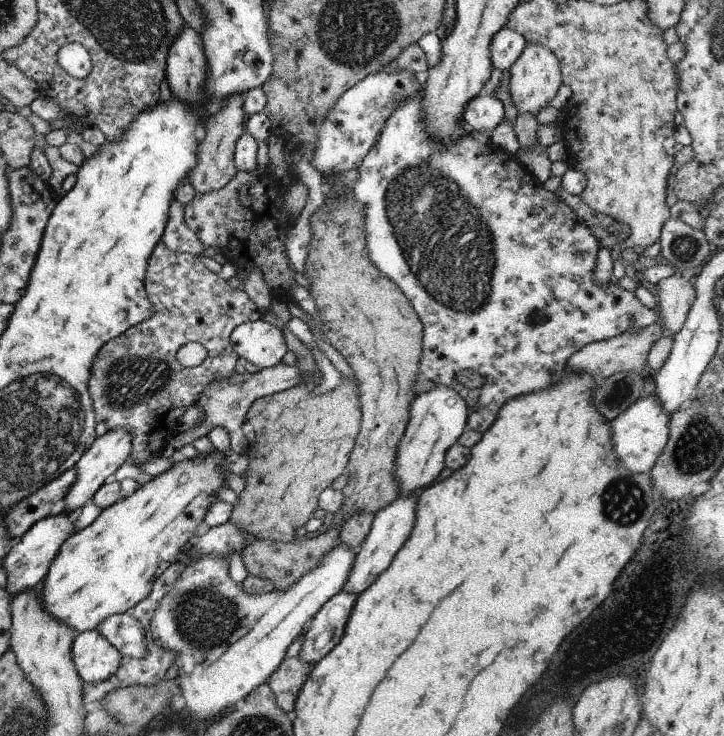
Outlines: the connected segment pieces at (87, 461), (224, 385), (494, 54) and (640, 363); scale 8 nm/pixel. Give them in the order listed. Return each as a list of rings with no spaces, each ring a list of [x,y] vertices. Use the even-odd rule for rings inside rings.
[[[113,428],[107,430],[103,435],[95,437],[91,446],[83,452],[79,460],[74,464],[75,468],[75,482],[71,484],[69,492],[65,494],[65,498],[60,500],[58,504],[52,507],[51,513],[58,514],[77,514],[79,509],[91,499],[95,491],[121,466],[125,464],[126,460],[131,454],[131,436],[125,428]]]
[[[288,359],[276,364],[272,367],[263,367],[256,373],[249,373],[247,371],[243,373],[233,372],[231,378],[223,378],[223,380],[217,380],[217,382],[211,382],[201,394],[199,398],[195,400],[195,405],[203,411],[203,421],[197,428],[188,429],[185,432],[173,434],[168,440],[171,448],[177,450],[185,444],[191,444],[195,438],[205,436],[211,428],[215,426],[221,426],[227,436],[229,437],[229,446],[231,452],[237,454],[245,454],[246,452],[246,440],[241,433],[241,425],[245,421],[245,413],[249,410],[249,405],[258,398],[287,390],[291,386],[295,386],[297,382],[301,382],[301,372],[295,368],[295,365]]]
[[[506,26],[497,30],[489,44],[492,68],[500,71],[509,70],[511,64],[519,58],[525,45],[525,39],[518,32]]]
[[[657,322],[645,326],[645,328],[639,327],[637,332],[625,331],[604,341],[590,342],[567,358],[565,369],[568,372],[591,374],[597,381],[602,381],[618,372],[635,372],[637,376],[641,377],[641,371],[647,364],[649,349],[665,333],[666,331]]]

